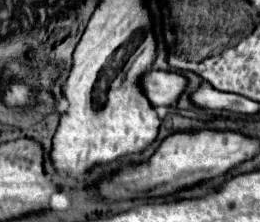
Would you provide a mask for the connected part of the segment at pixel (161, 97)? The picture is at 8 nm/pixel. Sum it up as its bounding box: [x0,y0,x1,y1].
[143,70,187,106]

